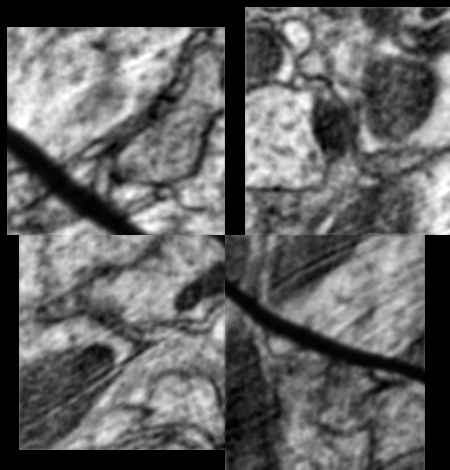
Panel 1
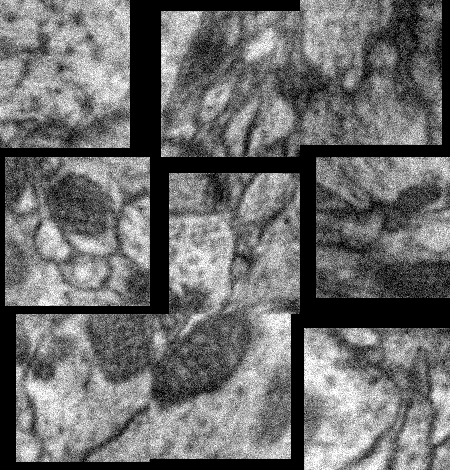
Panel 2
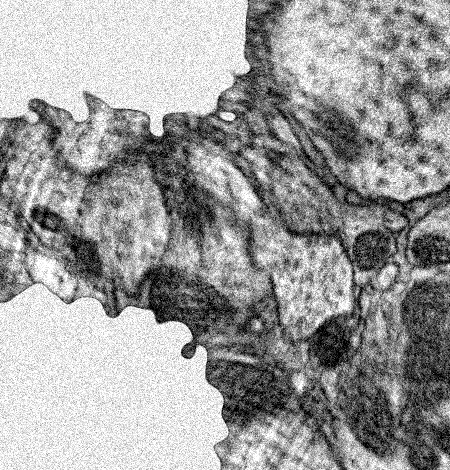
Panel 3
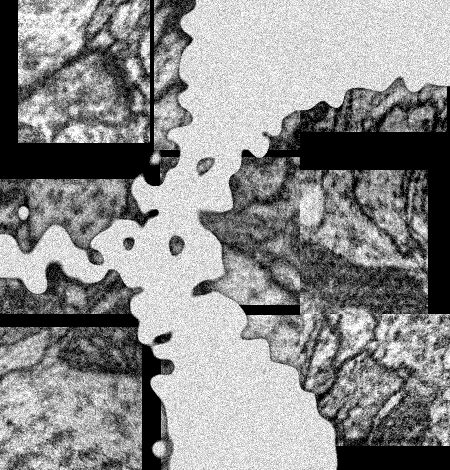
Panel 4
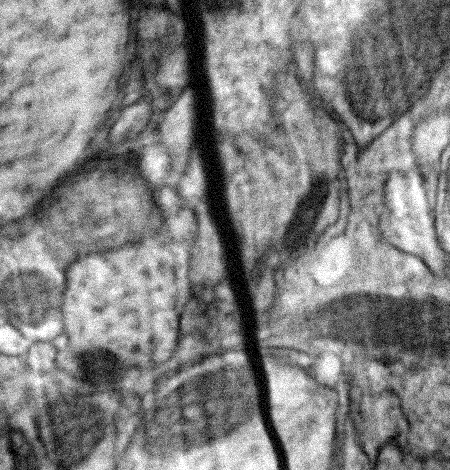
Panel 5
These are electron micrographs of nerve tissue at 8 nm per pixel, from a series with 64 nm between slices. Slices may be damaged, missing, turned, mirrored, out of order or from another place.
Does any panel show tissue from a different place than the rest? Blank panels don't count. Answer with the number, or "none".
none

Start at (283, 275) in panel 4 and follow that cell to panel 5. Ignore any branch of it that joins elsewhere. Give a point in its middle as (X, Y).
(303, 361)

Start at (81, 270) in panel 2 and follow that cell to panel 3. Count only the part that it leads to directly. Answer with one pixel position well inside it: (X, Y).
(364, 298)

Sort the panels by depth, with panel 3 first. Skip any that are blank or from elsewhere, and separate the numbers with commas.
3, 1, 5, 4, 2

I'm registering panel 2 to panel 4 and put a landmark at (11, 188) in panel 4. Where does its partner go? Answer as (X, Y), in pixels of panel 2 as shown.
(98, 221)

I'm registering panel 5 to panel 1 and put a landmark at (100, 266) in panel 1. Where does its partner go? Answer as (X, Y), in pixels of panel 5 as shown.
(274, 94)

